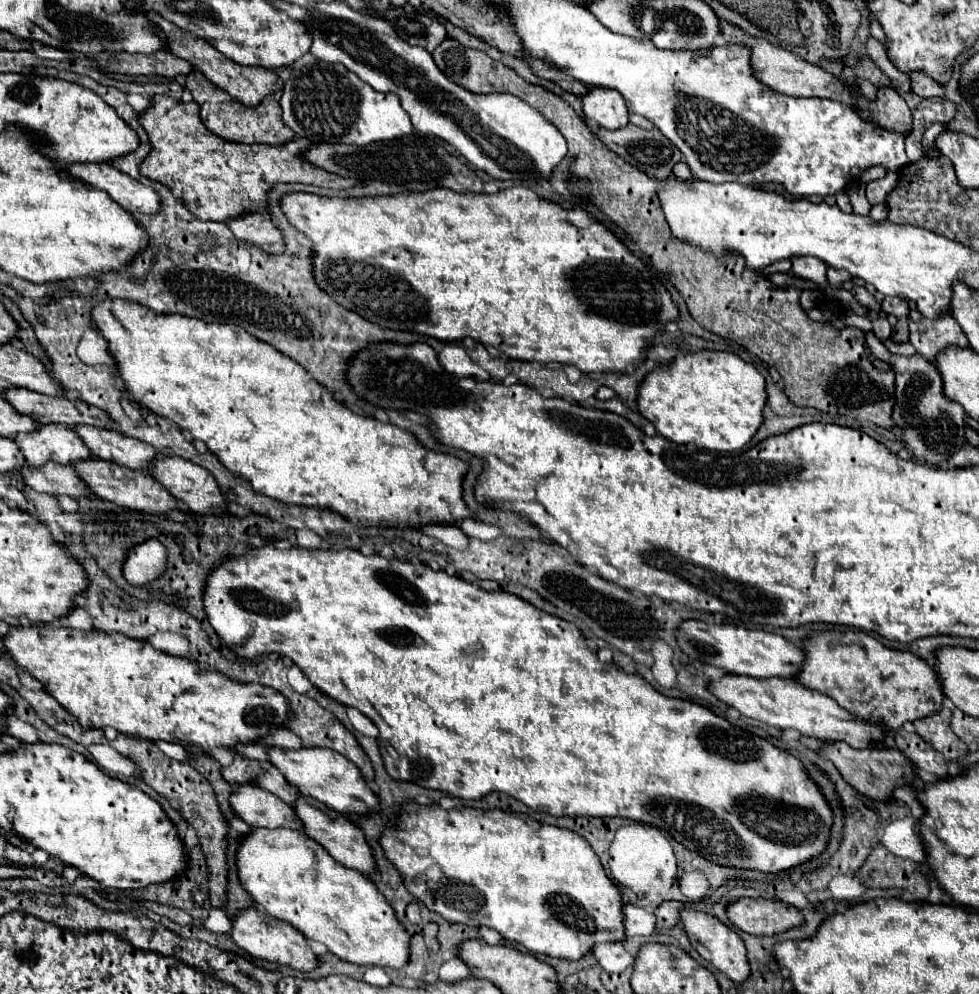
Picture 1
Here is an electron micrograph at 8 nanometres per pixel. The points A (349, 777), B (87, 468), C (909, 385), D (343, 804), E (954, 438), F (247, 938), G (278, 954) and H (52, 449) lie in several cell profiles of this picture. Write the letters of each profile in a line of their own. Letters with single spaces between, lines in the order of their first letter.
A D
B
C E
F G
H

